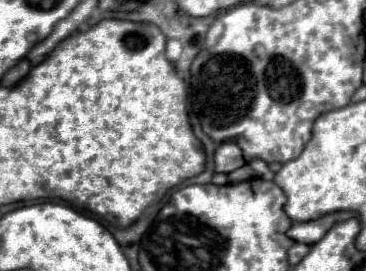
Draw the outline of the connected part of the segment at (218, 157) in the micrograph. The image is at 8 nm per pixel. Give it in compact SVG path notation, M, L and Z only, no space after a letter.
M235 142L219 144L213 160L215 160L215 172L223 172L223 174L229 174L229 172L233 172L245 164L243 154Z

